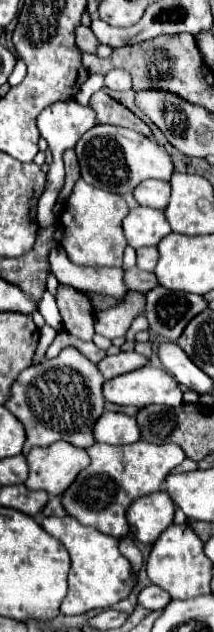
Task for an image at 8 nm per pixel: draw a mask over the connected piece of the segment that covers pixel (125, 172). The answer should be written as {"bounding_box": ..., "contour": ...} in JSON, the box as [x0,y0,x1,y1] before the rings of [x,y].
{"bounding_box":[76,124,174,194],"contour":[[[96,124],[92,130],[88,130],[76,144],[76,154],[78,162],[82,168],[82,178],[102,190],[116,192],[116,194],[130,194],[134,188],[148,180],[148,178],[158,178],[158,180],[170,180],[174,172],[174,164],[170,154],[160,146],[156,140],[146,138],[144,134],[132,132],[122,126],[106,126],[106,124]]]}

